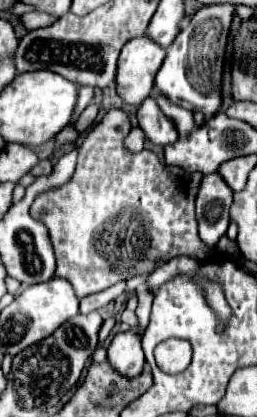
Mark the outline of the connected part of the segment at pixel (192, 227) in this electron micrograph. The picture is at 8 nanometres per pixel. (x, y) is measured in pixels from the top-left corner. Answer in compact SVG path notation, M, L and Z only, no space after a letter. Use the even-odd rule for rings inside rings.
M119 109L109 111L105 119L85 135L79 147L79 163L73 181L57 191L39 195L31 205L31 215L43 221L49 229L57 259L55 277L67 279L79 299L99 293L119 281L127 281L133 275L151 273L157 259L187 255L197 261L205 261L211 253L211 249L201 241L195 221L195 197L203 175L189 175L181 169L167 167L151 151L131 155L123 149L123 139L129 131L131 125L127 115ZM117 227L131 227L131 235L109 235L109 239L99 237L99 233L119 233Z

